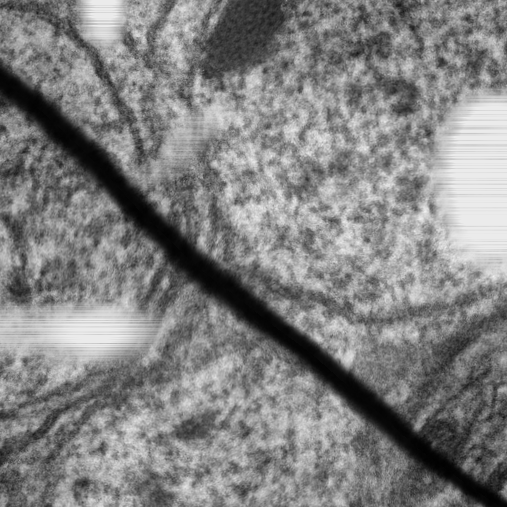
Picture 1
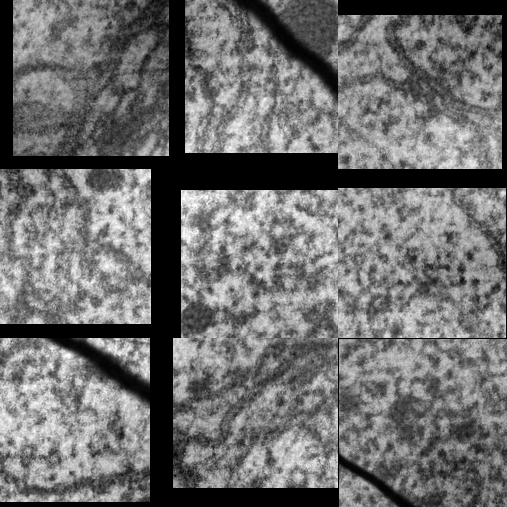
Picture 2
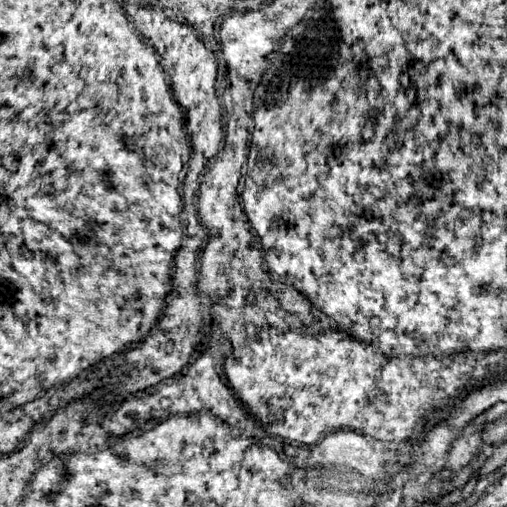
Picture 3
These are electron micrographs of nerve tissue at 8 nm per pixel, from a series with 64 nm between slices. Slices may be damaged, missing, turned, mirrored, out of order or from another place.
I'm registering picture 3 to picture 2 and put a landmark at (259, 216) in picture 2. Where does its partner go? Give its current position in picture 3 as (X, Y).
(57, 204)

